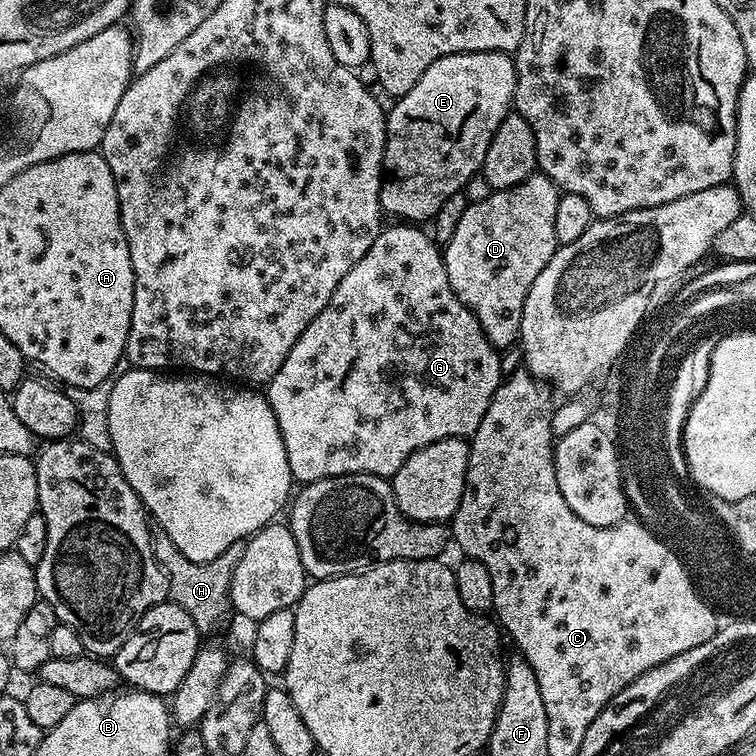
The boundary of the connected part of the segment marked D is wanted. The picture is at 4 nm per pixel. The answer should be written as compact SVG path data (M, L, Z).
M543 174L528 176L512 188L494 190L490 198L468 205L462 222L454 226L454 234L443 245L446 274L454 294L478 318L486 338L498 350L519 341L526 294L557 250L554 213L560 195L561 189Z

